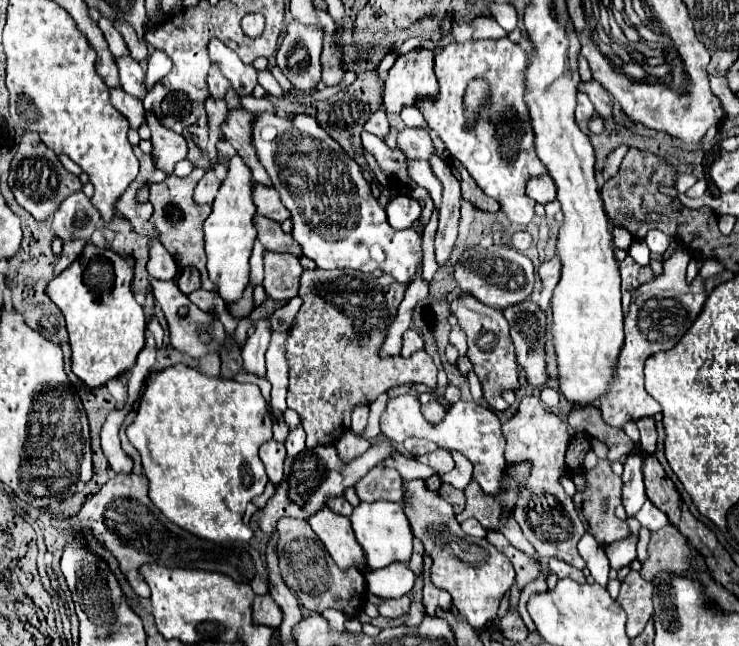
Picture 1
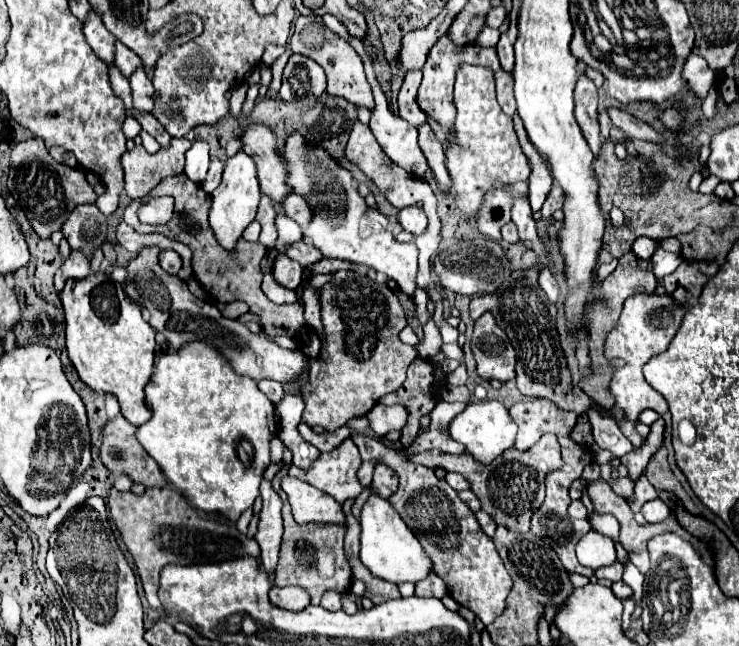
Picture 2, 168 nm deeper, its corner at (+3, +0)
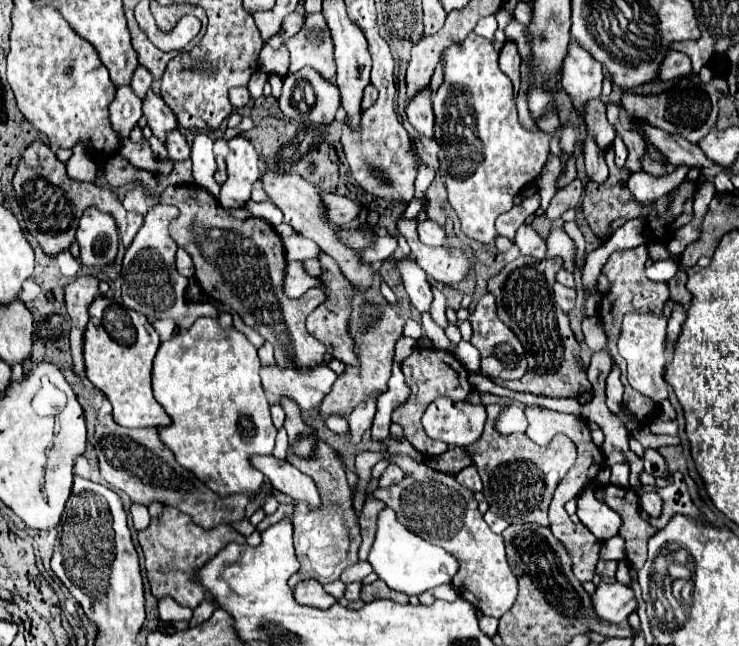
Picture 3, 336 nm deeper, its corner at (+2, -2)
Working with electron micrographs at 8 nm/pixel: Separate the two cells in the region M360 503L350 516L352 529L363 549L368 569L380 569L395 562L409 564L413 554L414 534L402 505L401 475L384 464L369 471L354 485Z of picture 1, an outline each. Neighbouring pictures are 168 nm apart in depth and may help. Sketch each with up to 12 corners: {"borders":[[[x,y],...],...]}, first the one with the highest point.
{"borders":[[[384,464],[354,485],[360,501],[402,502],[401,475]],[[360,501],[350,520],[368,569],[409,564],[402,502]]]}

